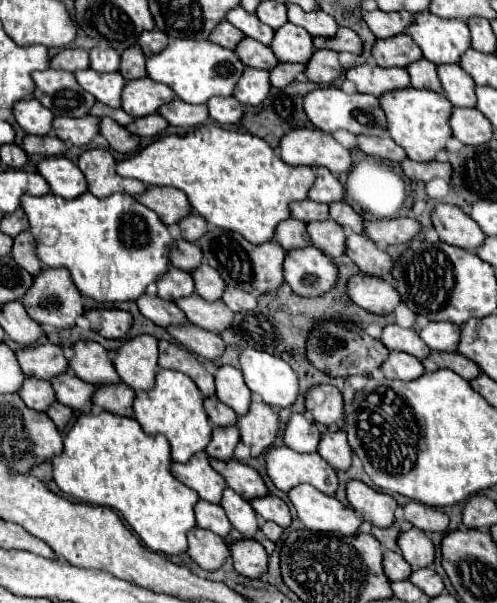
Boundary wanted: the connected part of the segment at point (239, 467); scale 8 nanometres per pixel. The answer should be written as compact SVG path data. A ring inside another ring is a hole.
M211 458L211 466L227 480L227 486L233 488L235 492L239 492L245 500L263 498L263 496L269 494L269 490L265 486L263 478L259 476L259 472L253 470L247 464L241 464L235 458L231 458L227 462Z

